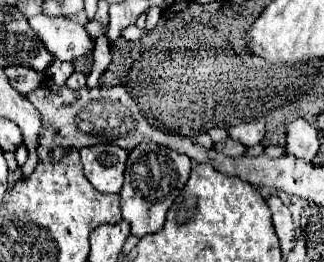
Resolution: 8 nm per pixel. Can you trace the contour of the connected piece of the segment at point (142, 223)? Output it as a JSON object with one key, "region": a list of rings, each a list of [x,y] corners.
{"region":[[[141,143],[129,151],[125,163],[125,183],[119,193],[121,197],[121,215],[131,225],[131,235],[143,237],[147,233],[157,233],[163,223],[169,207],[185,187],[191,173],[191,161],[187,155],[181,155],[173,149],[165,149],[155,143]]]}

